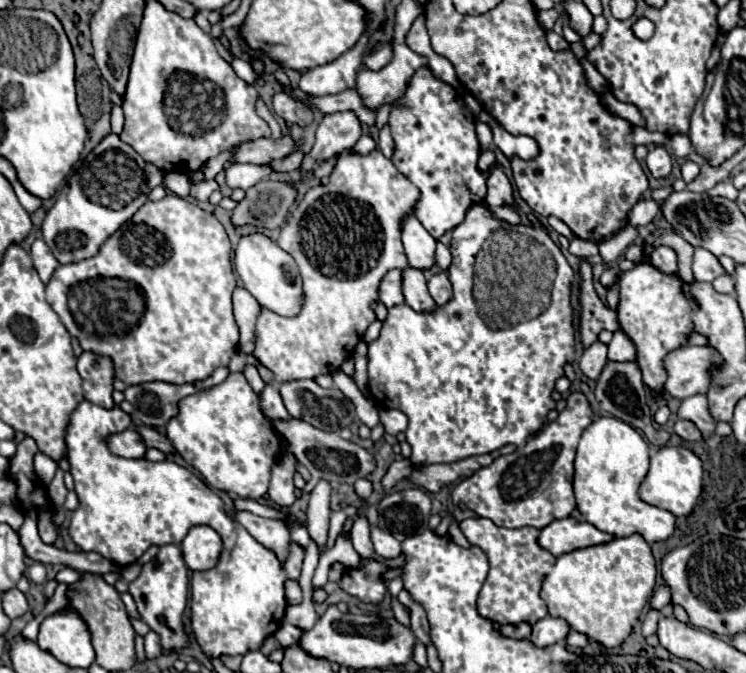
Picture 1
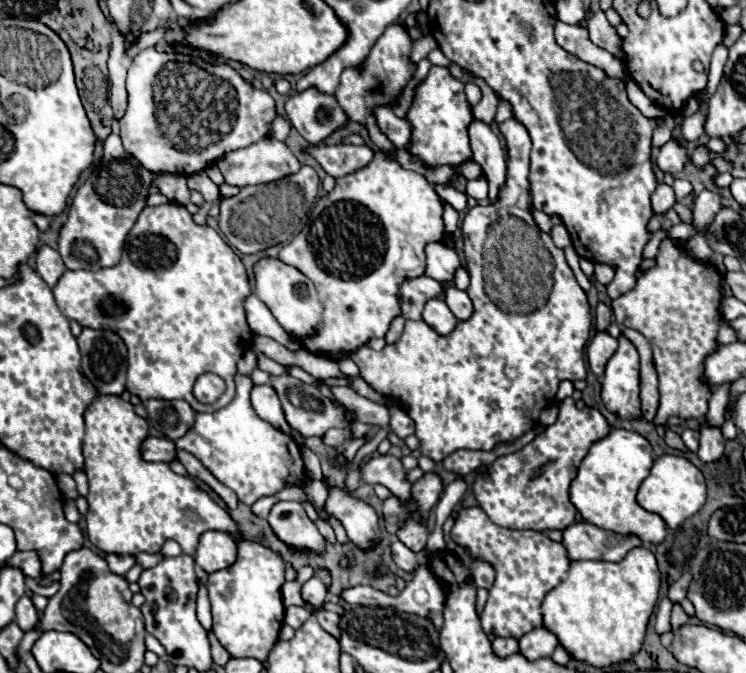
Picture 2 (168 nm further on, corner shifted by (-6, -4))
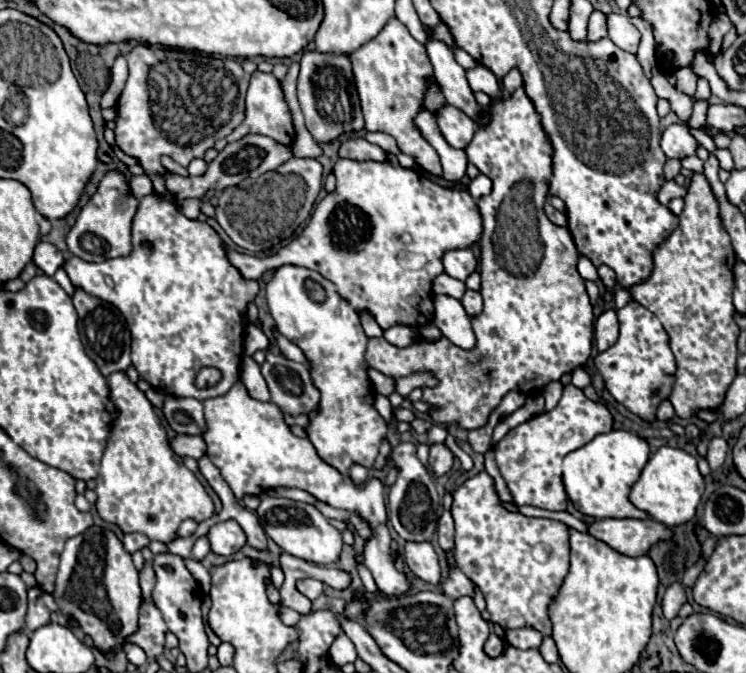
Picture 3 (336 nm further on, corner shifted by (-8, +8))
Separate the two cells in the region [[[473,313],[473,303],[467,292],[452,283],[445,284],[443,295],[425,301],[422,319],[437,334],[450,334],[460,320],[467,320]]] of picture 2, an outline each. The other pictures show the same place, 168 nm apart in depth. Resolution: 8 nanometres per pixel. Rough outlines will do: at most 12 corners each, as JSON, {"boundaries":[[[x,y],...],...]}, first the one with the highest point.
{"boundaries":[[[445,284],[441,297],[457,321],[467,320],[473,303],[467,292]],[[442,297],[430,298],[422,319],[437,334],[450,334],[458,321]]]}

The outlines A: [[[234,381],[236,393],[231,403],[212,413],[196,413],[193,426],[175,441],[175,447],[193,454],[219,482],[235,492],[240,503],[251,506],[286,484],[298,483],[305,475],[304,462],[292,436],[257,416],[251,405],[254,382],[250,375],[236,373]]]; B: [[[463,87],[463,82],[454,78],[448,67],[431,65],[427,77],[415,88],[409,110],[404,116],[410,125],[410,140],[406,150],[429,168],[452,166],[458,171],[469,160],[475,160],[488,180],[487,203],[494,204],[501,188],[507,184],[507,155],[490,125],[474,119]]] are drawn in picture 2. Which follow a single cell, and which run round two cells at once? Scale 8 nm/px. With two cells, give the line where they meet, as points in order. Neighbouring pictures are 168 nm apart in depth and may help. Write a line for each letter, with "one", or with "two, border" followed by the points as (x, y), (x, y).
A: one
B: two, border (474, 119), (467, 129), (473, 159)

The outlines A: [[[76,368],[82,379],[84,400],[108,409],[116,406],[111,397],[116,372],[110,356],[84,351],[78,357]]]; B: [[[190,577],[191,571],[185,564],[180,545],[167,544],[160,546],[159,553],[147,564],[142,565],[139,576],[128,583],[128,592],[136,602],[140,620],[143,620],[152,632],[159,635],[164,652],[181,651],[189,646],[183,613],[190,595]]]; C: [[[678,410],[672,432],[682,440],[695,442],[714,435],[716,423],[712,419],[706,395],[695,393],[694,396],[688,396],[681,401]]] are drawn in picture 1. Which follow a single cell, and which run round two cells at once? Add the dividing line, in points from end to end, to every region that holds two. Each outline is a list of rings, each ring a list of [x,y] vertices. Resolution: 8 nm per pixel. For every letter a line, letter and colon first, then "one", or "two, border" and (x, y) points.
A: one
B: one
C: two, border (677, 418), (689, 420), (698, 429), (702, 439)

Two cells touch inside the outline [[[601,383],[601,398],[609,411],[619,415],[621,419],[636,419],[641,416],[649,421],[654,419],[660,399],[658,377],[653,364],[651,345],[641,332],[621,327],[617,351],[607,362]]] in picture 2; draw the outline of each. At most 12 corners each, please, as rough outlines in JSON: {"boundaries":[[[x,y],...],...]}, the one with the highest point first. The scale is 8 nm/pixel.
{"boundaries":[[[621,327],[640,356],[642,416],[652,421],[660,395],[651,345],[641,332]],[[620,335],[601,377],[605,407],[642,416],[640,356]]]}

